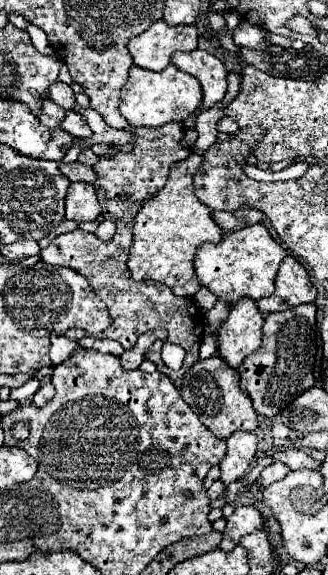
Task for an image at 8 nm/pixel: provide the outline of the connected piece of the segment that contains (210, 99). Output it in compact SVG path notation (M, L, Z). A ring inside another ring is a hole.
M195 49L191 53L177 51L173 55L173 65L181 71L193 75L203 89L203 101L199 111L211 109L215 103L219 103L225 97L227 91L227 71L215 55L203 49Z

